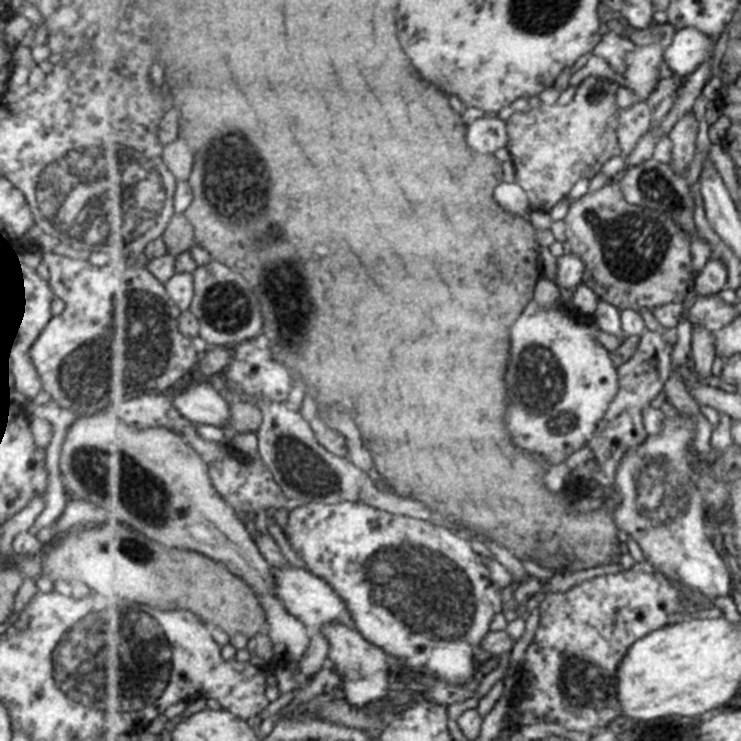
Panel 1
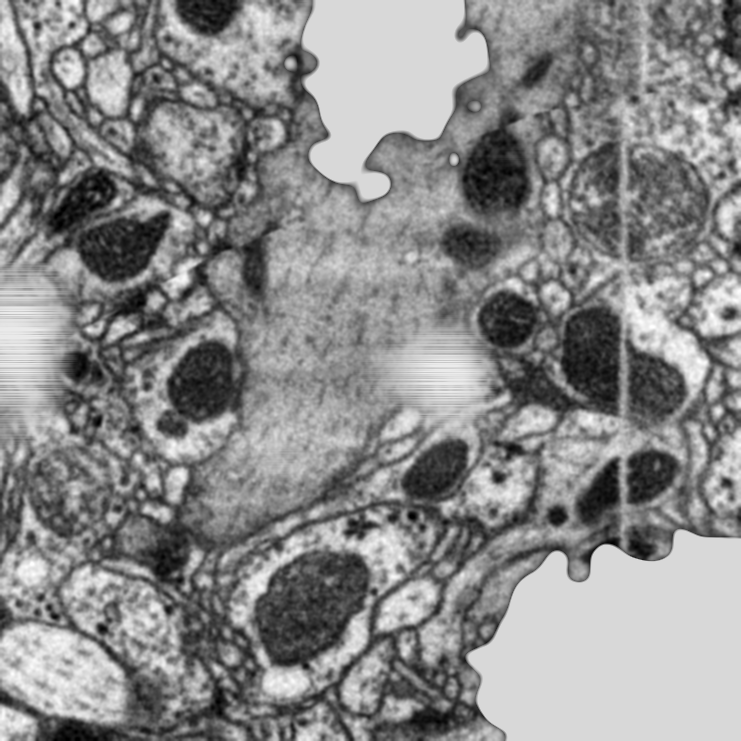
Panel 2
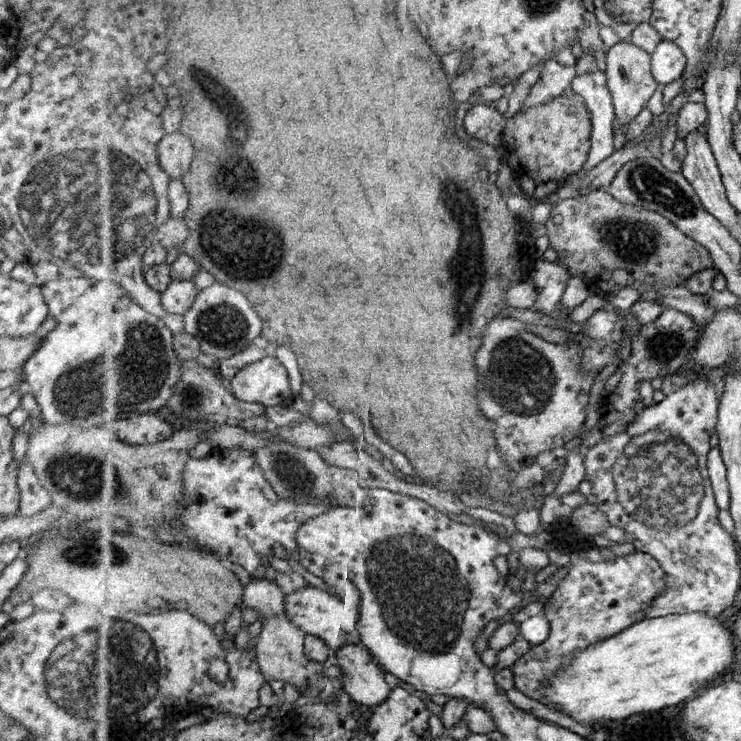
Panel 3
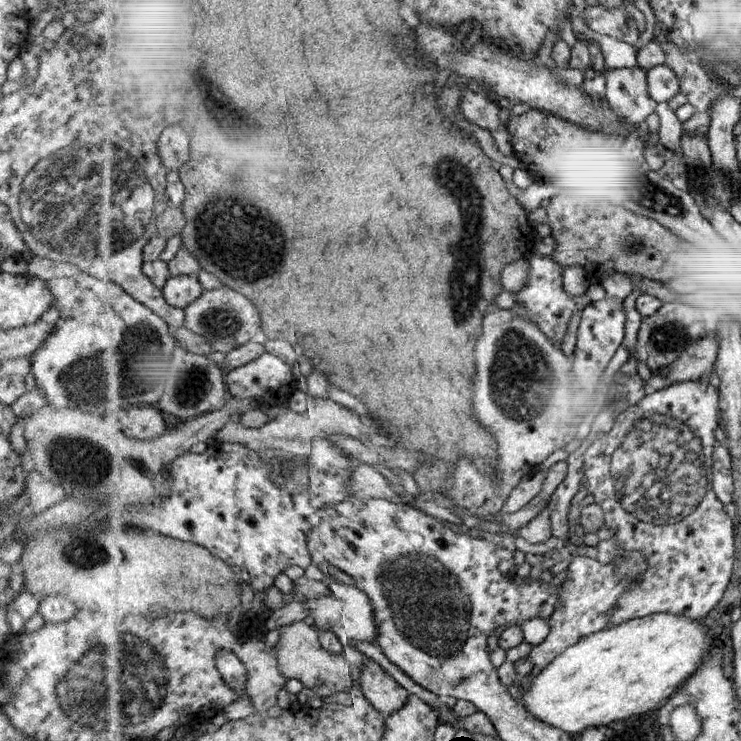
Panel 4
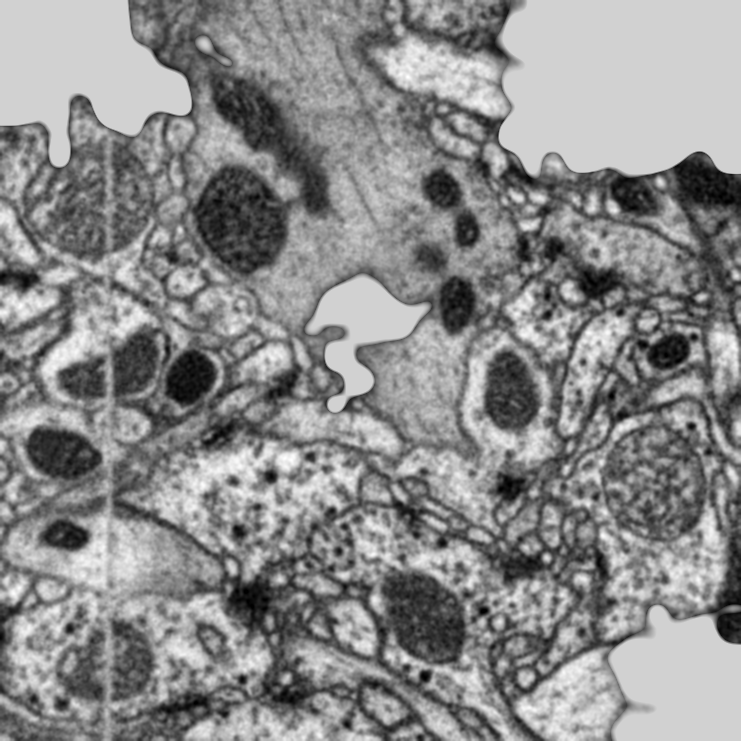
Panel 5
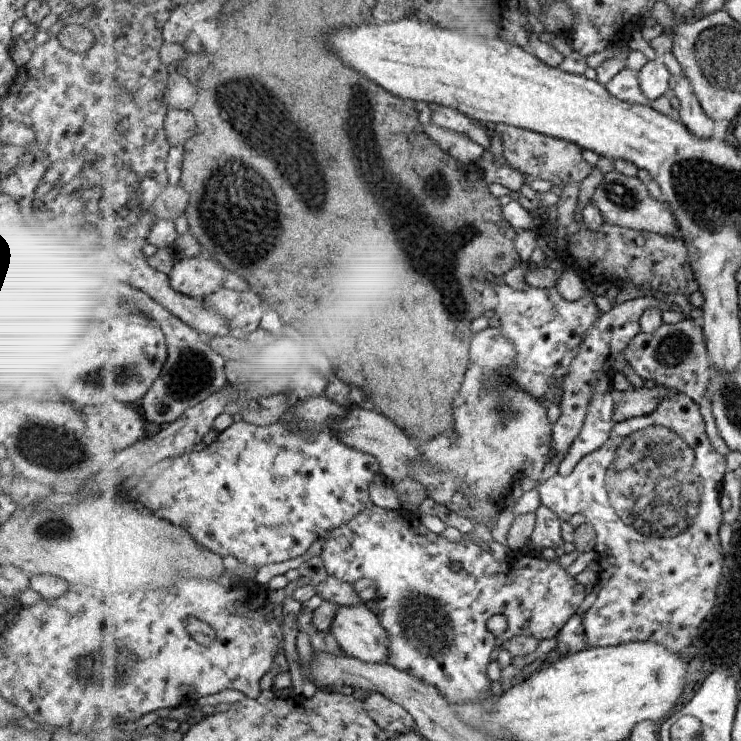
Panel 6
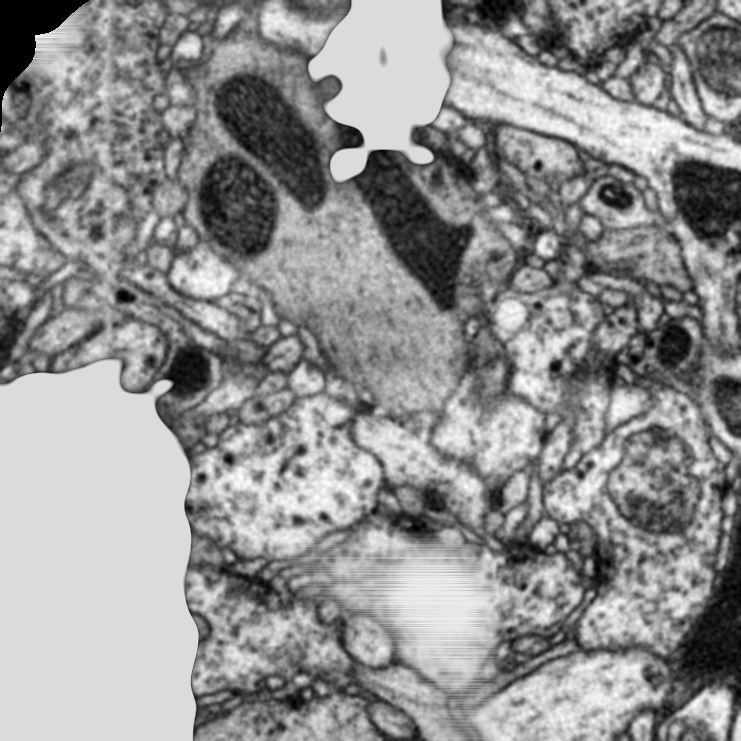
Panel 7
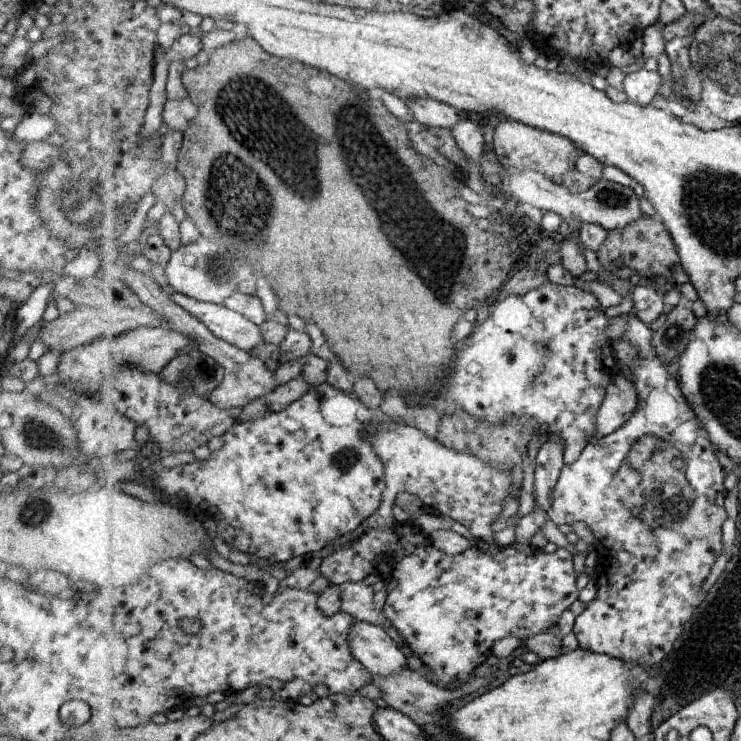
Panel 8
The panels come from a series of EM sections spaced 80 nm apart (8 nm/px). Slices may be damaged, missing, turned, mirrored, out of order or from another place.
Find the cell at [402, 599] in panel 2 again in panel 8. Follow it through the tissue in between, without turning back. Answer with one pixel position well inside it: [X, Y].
[372, 646]

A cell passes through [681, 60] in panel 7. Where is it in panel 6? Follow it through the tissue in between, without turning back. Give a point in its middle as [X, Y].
[693, 114]

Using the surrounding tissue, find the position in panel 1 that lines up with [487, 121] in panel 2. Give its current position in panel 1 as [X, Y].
[259, 129]

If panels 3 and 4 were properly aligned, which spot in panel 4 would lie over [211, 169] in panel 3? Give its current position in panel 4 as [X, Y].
[207, 169]

